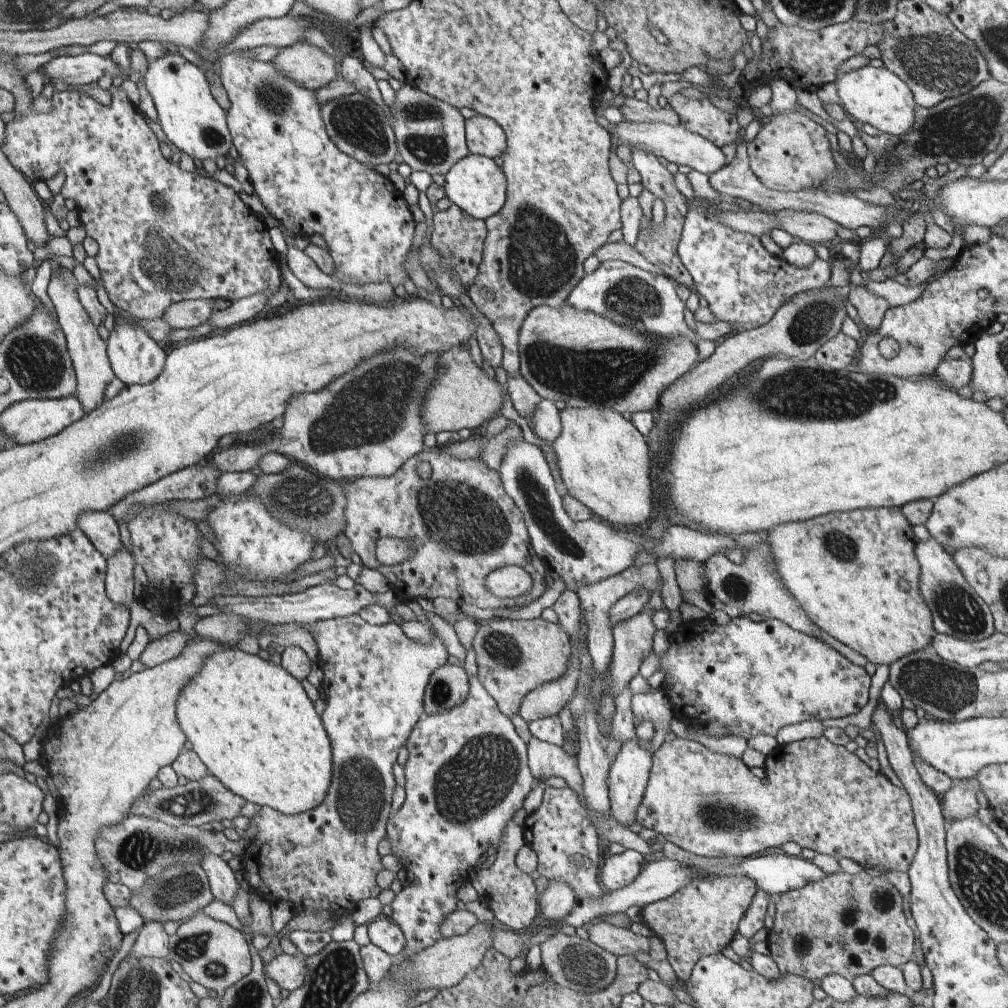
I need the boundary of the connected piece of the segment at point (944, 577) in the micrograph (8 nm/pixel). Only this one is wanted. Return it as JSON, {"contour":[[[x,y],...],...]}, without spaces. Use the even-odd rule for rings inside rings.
{"contour":[[[929,538],[916,542],[916,560],[920,567],[918,590],[932,614],[932,626],[936,633],[954,636],[955,639],[981,641],[992,636],[995,629],[993,614],[980,595],[968,584],[952,555],[936,540]]]}

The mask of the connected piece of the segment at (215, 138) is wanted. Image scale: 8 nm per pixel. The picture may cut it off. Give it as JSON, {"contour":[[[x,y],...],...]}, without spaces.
{"contour":[[[166,55],[148,64],[144,76],[146,89],[154,101],[157,110],[158,123],[160,124],[168,141],[172,142],[179,150],[190,156],[193,160],[218,160],[220,156],[228,157],[228,150],[233,144],[232,133],[229,131],[228,113],[214,100],[208,88],[206,76],[194,64],[184,59],[182,55]]]}

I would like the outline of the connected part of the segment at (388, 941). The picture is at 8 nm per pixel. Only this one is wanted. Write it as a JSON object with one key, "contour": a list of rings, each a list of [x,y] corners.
{"contour":[[[382,916],[367,924],[368,936],[372,943],[387,952],[391,957],[398,959],[404,950],[404,934],[398,924],[389,917]]]}

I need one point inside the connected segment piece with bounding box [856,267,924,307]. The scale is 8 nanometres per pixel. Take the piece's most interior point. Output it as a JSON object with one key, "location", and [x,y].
{"location":[896,294]}

